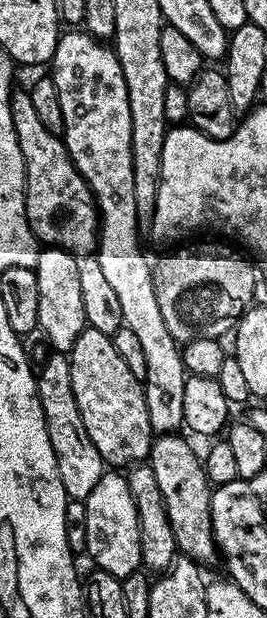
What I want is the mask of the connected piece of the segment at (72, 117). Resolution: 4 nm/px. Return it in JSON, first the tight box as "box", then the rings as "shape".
{"box":[49,28,189,435],"shape":[[[75,28],[64,33],[59,39],[55,55],[49,63],[49,76],[57,88],[57,100],[61,100],[61,120],[63,121],[63,146],[77,172],[87,182],[87,187],[95,195],[101,211],[101,233],[97,247],[97,257],[103,275],[109,280],[119,302],[123,325],[128,326],[145,352],[145,376],[142,378],[145,392],[145,408],[149,408],[149,424],[156,435],[174,434],[183,426],[185,416],[185,384],[189,377],[183,367],[183,352],[180,343],[169,336],[165,320],[161,317],[161,308],[157,305],[157,292],[151,279],[152,263],[147,263],[143,250],[139,247],[141,235],[137,224],[137,203],[133,201],[133,152],[131,137],[133,124],[129,120],[129,91],[125,88],[124,73],[114,49],[106,41]]]}

